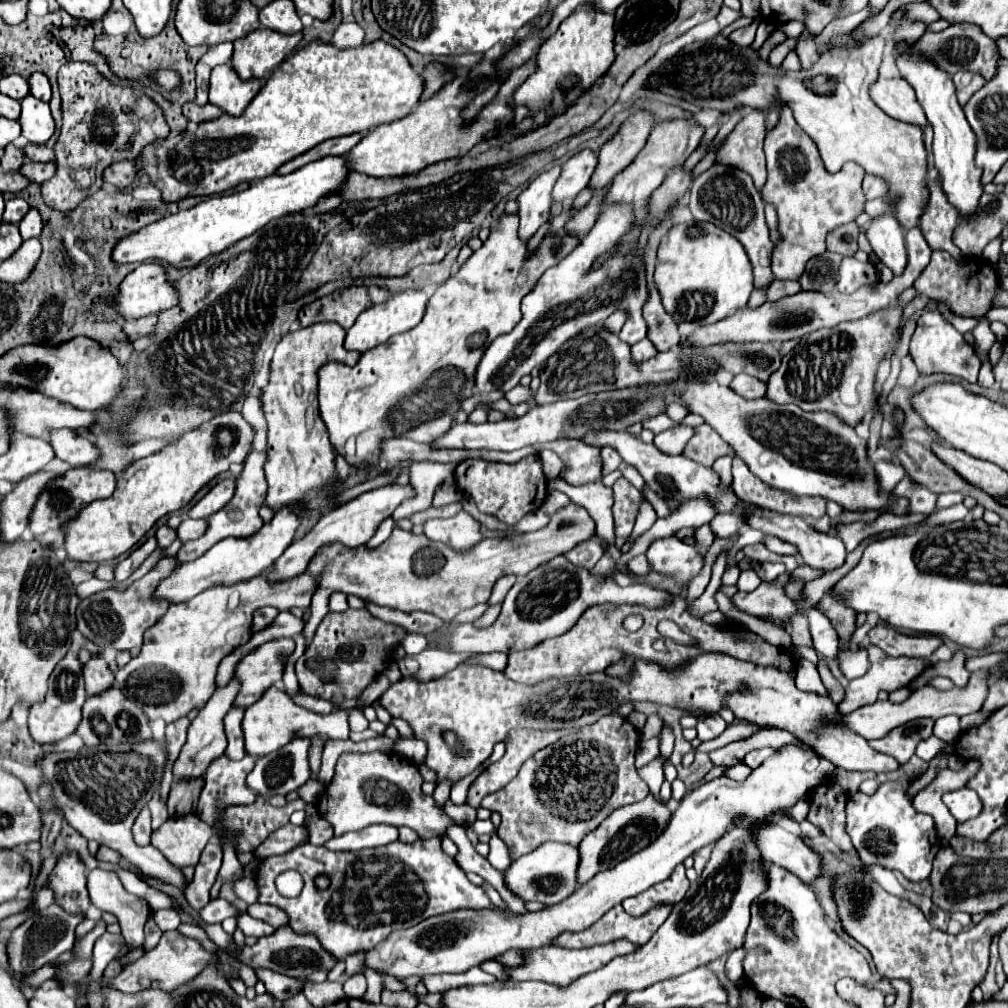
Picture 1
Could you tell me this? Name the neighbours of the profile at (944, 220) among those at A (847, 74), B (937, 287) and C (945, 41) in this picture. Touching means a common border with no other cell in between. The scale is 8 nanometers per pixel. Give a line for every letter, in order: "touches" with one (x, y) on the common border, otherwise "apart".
A: touches (926, 205)
B: touches (953, 257)
C: apart

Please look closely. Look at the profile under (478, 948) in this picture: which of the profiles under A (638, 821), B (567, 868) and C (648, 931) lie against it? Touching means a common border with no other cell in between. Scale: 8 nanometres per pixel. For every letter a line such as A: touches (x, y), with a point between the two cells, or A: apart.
A: touches (632, 853)
B: touches (565, 898)
C: touches (586, 927)

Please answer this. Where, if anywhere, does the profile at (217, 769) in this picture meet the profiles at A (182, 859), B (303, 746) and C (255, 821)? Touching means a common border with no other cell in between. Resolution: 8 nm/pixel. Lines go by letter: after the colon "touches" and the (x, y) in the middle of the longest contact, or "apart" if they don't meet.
A: touches (203, 819)
B: touches (247, 776)
C: touches (236, 804)

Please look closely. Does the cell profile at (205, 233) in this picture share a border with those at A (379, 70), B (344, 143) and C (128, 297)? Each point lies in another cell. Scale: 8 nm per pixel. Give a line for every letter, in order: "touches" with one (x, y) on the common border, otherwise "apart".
A: touches (268, 175)
B: touches (308, 163)
C: touches (152, 261)

